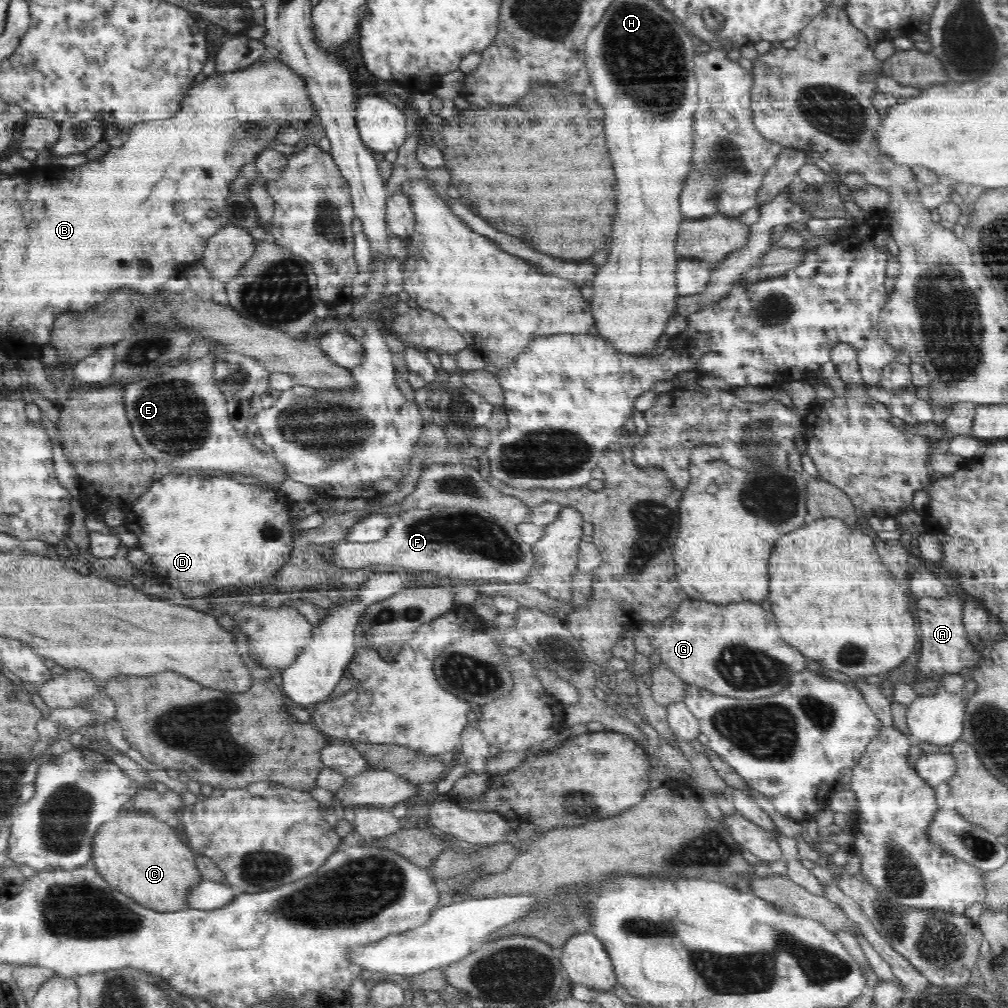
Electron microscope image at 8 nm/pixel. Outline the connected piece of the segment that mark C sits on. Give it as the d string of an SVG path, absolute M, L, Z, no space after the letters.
M132 808L122 810L116 820L108 820L98 828L97 836L93 841L91 862L110 885L138 904L156 912L178 912L190 908L186 896L190 894L194 884L198 884L202 879L195 863L195 853L180 841L166 820Z

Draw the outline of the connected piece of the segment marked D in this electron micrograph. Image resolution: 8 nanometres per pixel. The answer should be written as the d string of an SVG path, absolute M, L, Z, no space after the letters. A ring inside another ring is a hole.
M165 470L161 479L153 482L146 492L127 505L124 526L138 537L138 544L152 561L154 575L169 586L178 589L186 598L208 596L216 588L243 586L248 588L262 583L267 596L278 592L275 574L288 560L297 531L290 524L294 501L278 491L244 485L224 474L209 476L176 476Z

